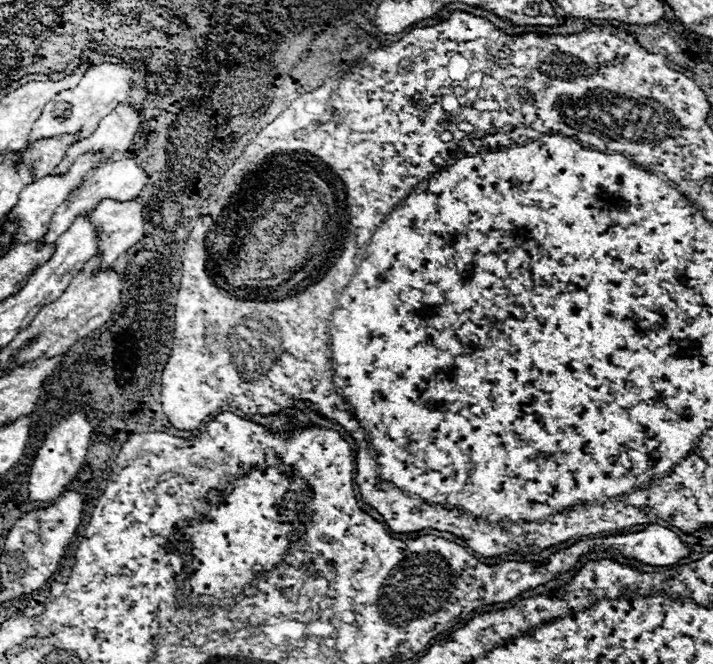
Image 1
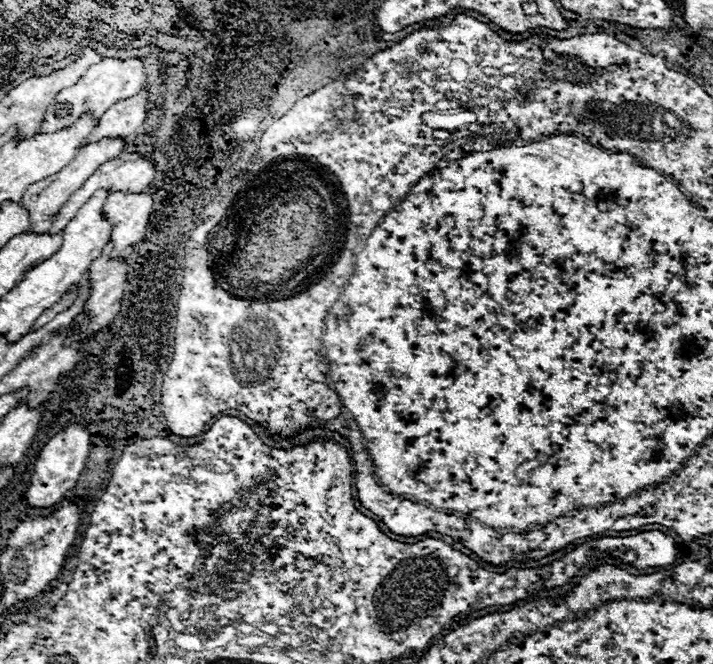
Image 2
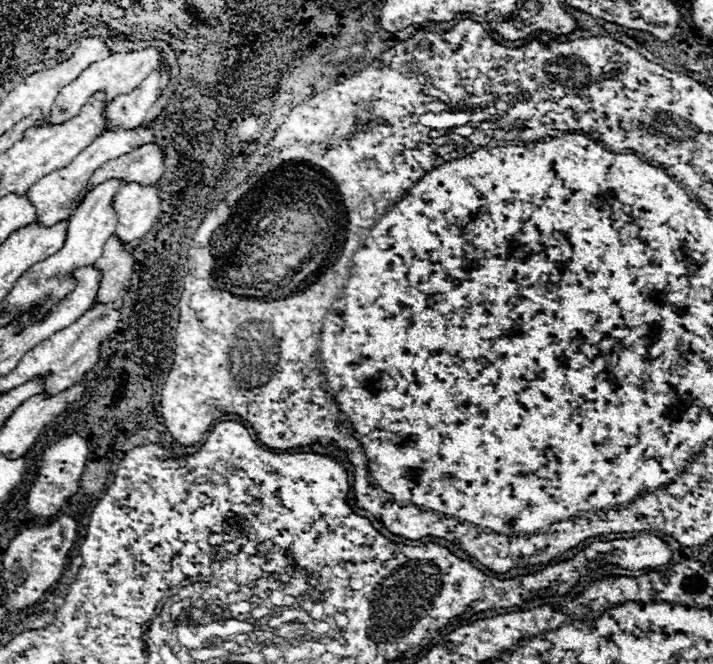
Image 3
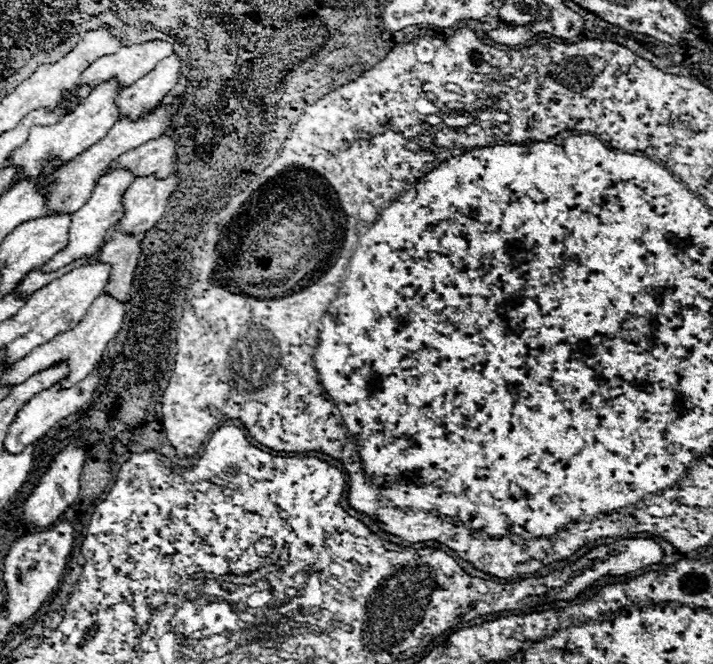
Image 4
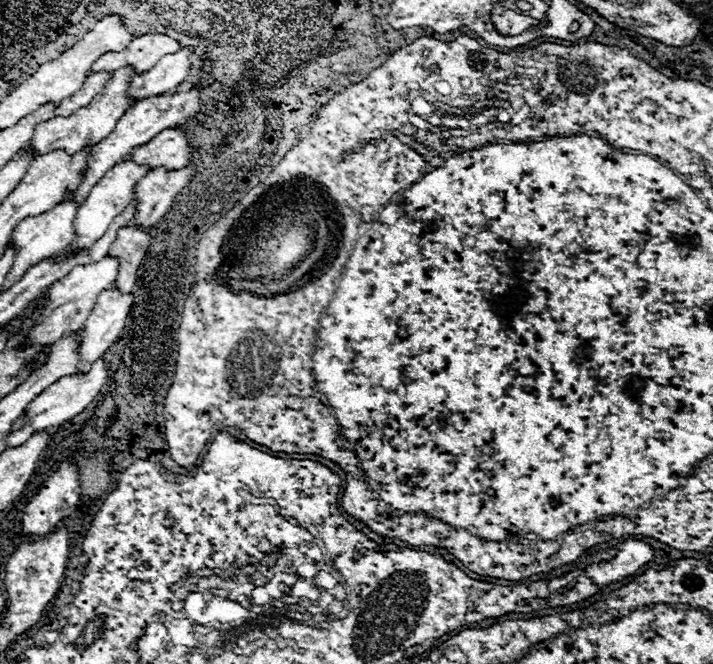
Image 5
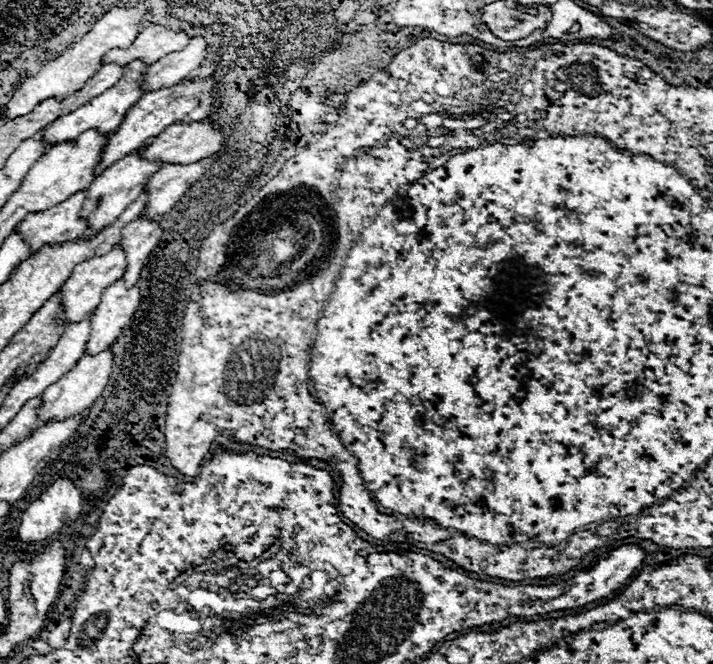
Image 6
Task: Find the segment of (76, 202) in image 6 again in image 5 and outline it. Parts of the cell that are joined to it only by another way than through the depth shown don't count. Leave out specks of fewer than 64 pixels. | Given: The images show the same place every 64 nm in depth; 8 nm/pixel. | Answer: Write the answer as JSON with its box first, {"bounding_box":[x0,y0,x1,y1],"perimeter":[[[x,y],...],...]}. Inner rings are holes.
{"bounding_box":[4,200,78,288],"perimeter":[[[72,200],[70,202],[62,202],[58,206],[54,206],[52,210],[40,214],[40,216],[30,216],[26,220],[22,220],[14,232],[12,232],[12,238],[10,242],[14,244],[16,248],[16,260],[6,276],[6,284],[4,288],[8,288],[8,284],[14,284],[30,264],[36,264],[38,260],[42,258],[48,258],[52,254],[58,254],[62,252],[72,240],[74,240],[74,216],[76,216],[76,210],[78,210],[78,204],[74,204]]]}

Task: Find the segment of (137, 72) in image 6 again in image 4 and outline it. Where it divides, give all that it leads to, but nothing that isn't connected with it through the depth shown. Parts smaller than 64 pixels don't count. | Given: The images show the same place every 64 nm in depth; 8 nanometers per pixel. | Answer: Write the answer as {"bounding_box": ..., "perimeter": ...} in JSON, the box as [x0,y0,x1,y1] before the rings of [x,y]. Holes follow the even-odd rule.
{"bounding_box":[10,78,122,178],"perimeter":[[[110,78],[108,82],[100,84],[74,112],[70,112],[60,122],[50,124],[50,126],[34,126],[34,128],[30,128],[30,136],[28,136],[26,144],[22,144],[22,148],[16,148],[10,154],[10,164],[22,166],[22,172],[20,172],[22,178],[26,178],[26,176],[36,178],[40,174],[40,170],[42,170],[42,164],[48,158],[60,156],[62,160],[68,162],[74,156],[82,154],[86,148],[90,148],[92,144],[102,140],[102,136],[106,136],[106,132],[110,132],[110,128],[120,118],[120,108],[116,106],[116,98],[118,98],[120,90],[122,88],[120,88],[118,80]]]}

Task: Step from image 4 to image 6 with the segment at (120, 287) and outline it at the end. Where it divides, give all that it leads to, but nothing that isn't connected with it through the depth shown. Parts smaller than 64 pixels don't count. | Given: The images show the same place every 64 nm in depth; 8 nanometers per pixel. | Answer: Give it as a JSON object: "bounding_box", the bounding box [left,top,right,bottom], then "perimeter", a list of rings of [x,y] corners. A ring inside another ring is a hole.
{"bounding_box":[122,216,164,286],"perimeter":[[[138,216],[138,220],[130,222],[124,230],[122,230],[122,248],[126,252],[126,272],[124,272],[124,280],[126,286],[134,286],[140,278],[140,272],[144,268],[144,262],[148,258],[148,254],[158,246],[158,242],[162,240],[164,228],[160,220],[148,220],[144,216]]]}

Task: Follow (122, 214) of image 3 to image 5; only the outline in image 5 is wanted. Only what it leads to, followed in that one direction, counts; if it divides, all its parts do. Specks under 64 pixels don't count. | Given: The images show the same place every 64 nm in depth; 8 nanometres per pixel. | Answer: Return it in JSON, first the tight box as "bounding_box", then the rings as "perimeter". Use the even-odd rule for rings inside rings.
{"bounding_box":[130,166,196,228],"perimeter":[[[186,166],[182,170],[168,172],[166,168],[154,168],[146,174],[146,180],[140,180],[136,188],[136,198],[140,200],[138,212],[130,224],[140,224],[144,228],[154,226],[174,204],[174,198],[188,186],[196,170]]]}

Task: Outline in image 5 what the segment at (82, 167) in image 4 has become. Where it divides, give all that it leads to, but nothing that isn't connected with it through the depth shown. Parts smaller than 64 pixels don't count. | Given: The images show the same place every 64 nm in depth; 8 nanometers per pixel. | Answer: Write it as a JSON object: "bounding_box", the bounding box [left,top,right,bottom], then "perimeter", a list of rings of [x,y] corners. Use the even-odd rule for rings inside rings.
{"bounding_box":[66,88,202,202],"perimeter":[[[196,88],[192,90],[186,90],[186,92],[166,92],[166,94],[160,94],[160,96],[150,96],[150,98],[144,98],[144,100],[138,100],[136,106],[130,106],[126,110],[126,114],[122,116],[122,120],[118,122],[118,126],[114,128],[114,132],[98,142],[94,148],[92,148],[92,156],[88,160],[88,172],[86,172],[86,178],[84,178],[84,184],[66,196],[66,200],[76,200],[76,202],[84,202],[84,198],[88,196],[90,188],[118,162],[122,162],[130,150],[138,148],[138,146],[144,146],[146,142],[150,142],[154,136],[158,136],[158,132],[162,132],[164,128],[174,128],[178,124],[186,124],[188,120],[192,120],[202,108],[202,98],[198,94]]]}

